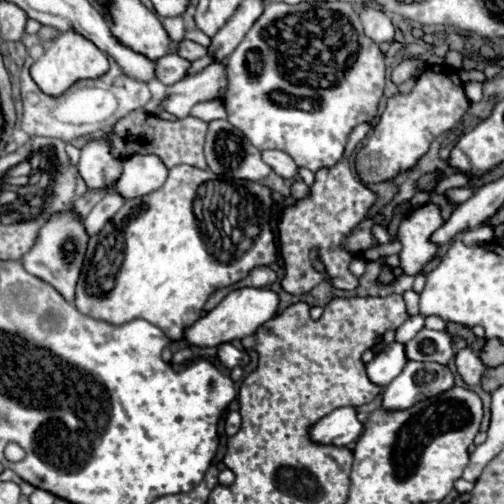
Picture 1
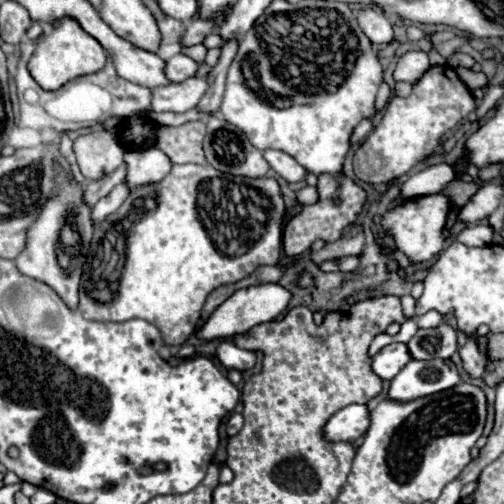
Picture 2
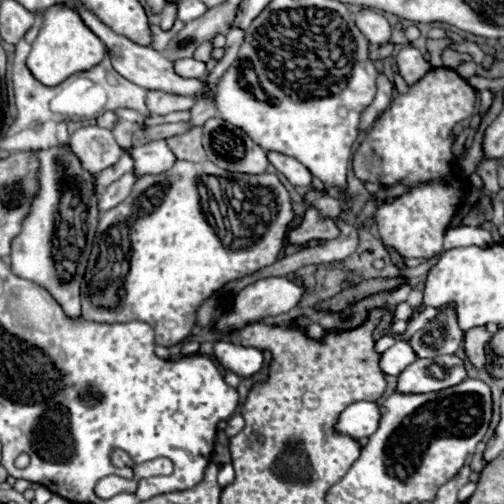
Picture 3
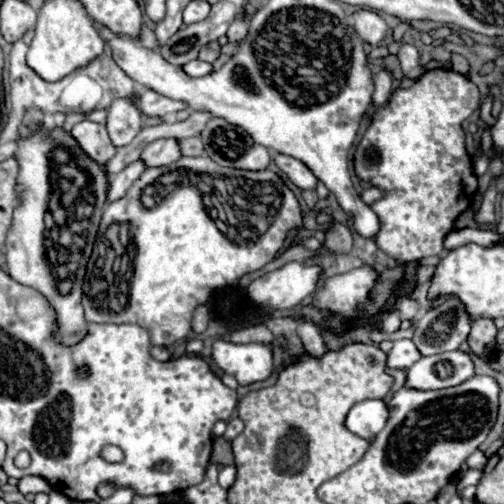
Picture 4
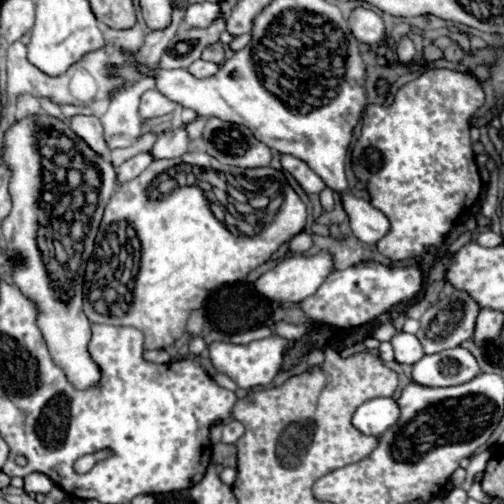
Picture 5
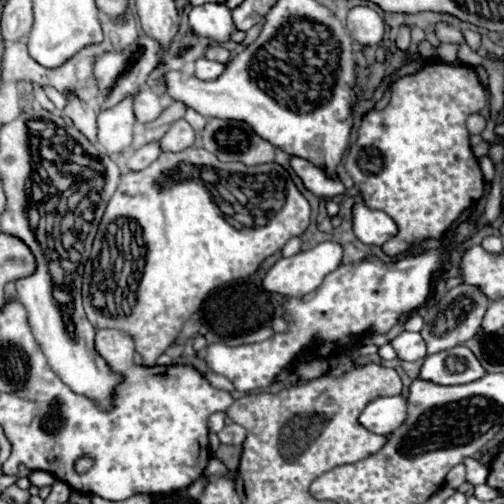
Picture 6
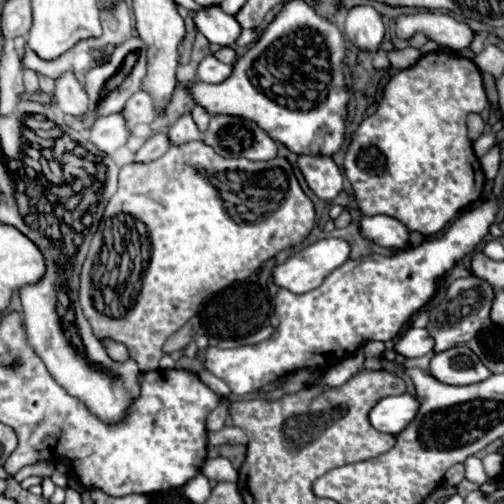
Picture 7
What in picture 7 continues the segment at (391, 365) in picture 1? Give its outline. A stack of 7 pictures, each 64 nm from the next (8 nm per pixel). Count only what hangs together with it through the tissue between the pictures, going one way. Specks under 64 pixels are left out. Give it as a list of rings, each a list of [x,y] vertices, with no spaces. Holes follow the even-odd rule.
[[[408,328],[394,342],[394,350],[404,358],[420,358],[432,352],[432,338],[424,328]]]

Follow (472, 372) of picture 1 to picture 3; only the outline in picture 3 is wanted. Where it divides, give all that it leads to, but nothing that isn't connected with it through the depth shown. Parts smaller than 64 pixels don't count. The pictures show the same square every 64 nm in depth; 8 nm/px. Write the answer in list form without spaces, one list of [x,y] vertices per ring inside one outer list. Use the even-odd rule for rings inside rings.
[[[472,328],[472,332],[466,332],[464,336],[464,352],[466,352],[466,360],[476,368],[482,370],[486,364],[486,354],[484,354],[484,346],[490,340],[490,334],[484,328]]]

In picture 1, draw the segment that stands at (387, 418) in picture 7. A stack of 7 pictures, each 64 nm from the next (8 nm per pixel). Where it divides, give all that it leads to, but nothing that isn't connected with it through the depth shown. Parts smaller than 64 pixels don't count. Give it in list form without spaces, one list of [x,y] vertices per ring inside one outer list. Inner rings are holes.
[[[338,408],[308,428],[310,440],[332,446],[348,446],[360,436],[360,432],[362,424],[356,420],[354,408]]]

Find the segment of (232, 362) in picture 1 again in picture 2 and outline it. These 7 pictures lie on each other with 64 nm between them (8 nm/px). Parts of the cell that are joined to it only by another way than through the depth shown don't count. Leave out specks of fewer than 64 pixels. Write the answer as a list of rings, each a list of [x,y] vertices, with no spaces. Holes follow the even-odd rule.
[[[230,340],[220,342],[220,346],[216,350],[216,356],[222,362],[222,366],[234,368],[234,370],[240,370],[240,372],[250,370],[256,364],[256,354],[254,352],[242,350],[234,342],[230,342]]]

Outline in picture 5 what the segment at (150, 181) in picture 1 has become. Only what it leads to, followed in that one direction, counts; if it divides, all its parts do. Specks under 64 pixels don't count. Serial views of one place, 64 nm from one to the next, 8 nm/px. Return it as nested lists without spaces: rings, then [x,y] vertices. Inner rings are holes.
[[[178,126],[176,130],[168,130],[166,134],[162,134],[154,146],[150,148],[150,154],[154,160],[170,160],[170,158],[178,158],[184,152],[188,152],[188,136],[184,132],[182,126]]]

